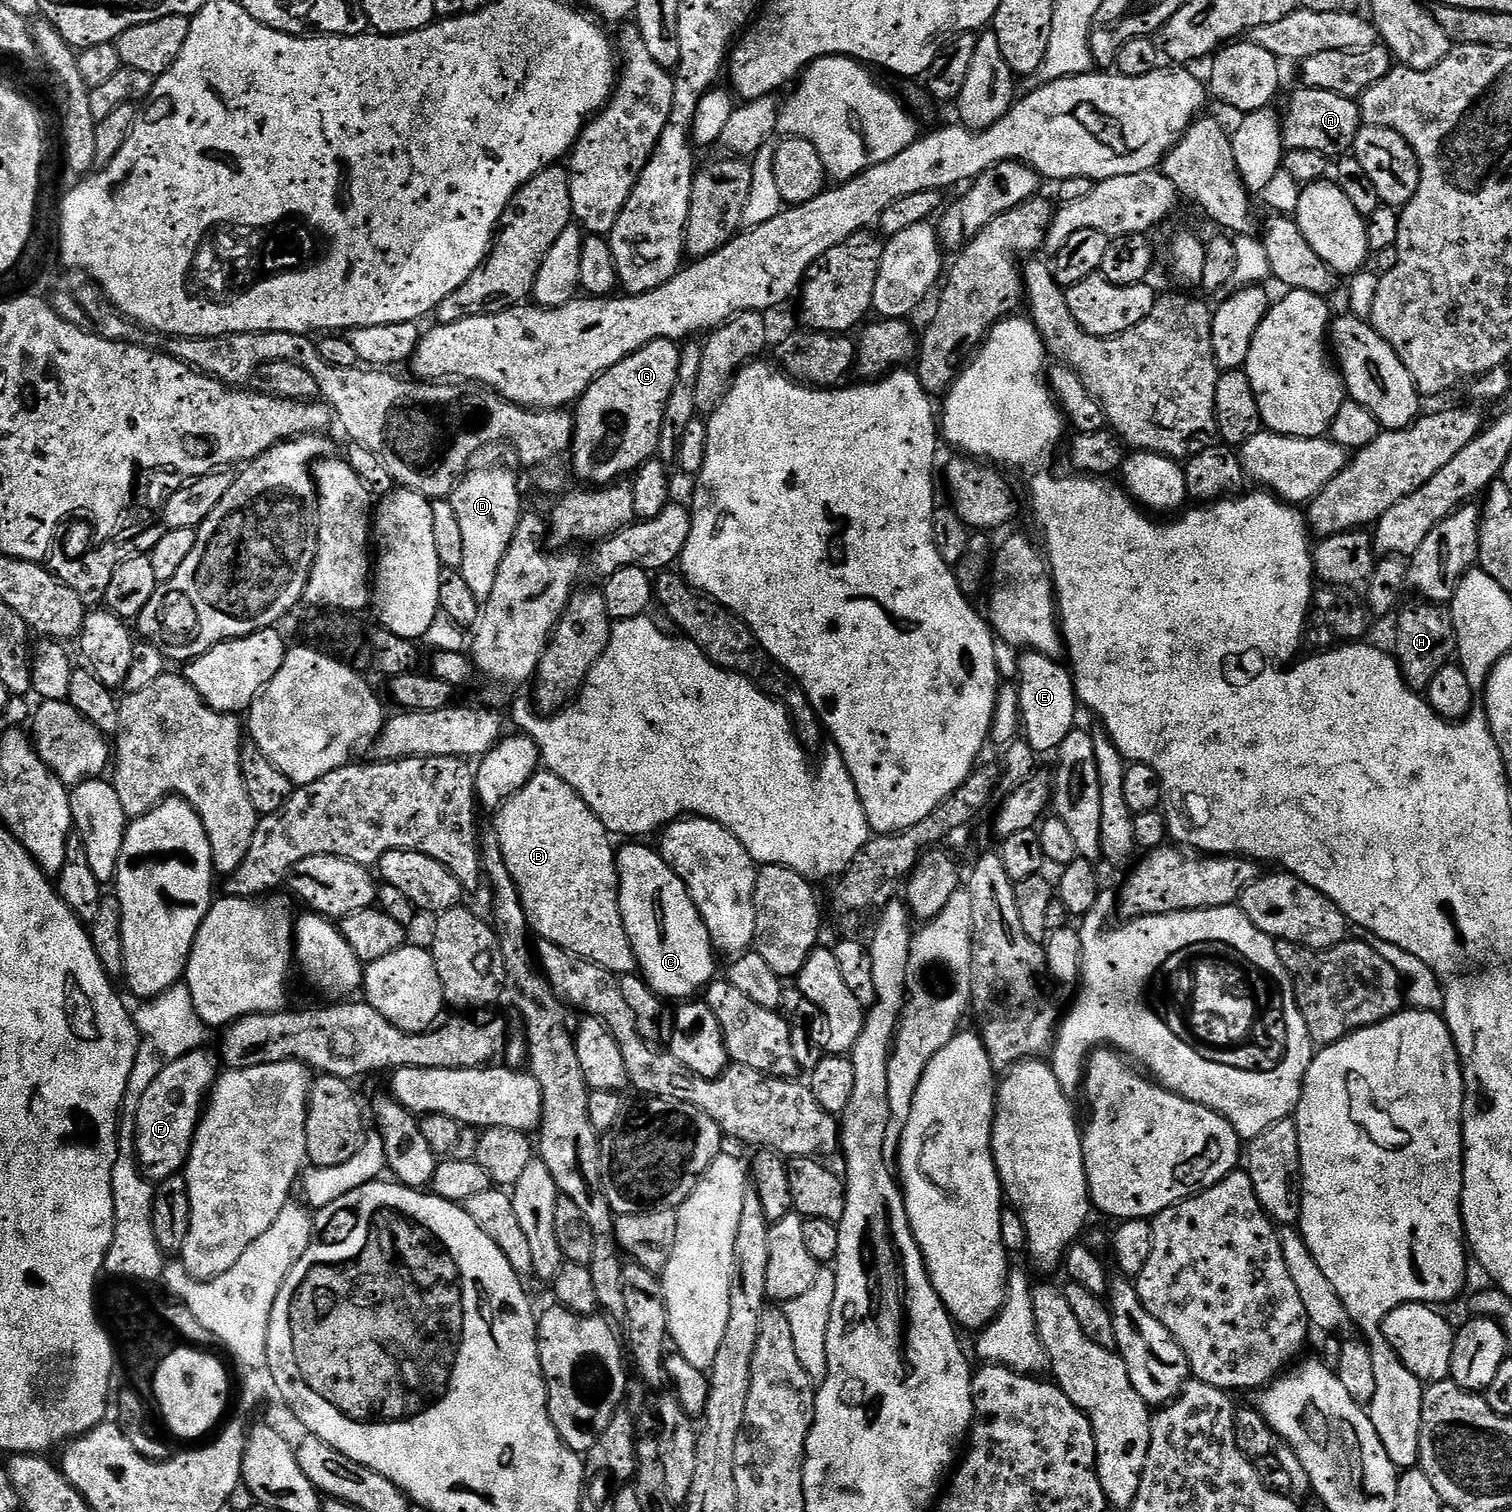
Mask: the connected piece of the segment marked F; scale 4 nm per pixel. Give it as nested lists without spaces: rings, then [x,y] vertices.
[[[197,1050],[177,1060],[171,1060],[154,1078],[154,1083],[142,1094],[136,1115],[136,1163],[145,1180],[159,1182],[177,1175],[188,1163],[192,1139],[206,1107],[206,1097],[218,1075],[217,1061]]]

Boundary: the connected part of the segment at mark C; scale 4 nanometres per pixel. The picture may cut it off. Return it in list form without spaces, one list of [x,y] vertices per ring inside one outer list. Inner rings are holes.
[[[628,842],[616,854],[616,872],[620,875],[620,913],[632,953],[636,959],[639,975],[655,990],[661,998],[669,996],[672,1002],[684,1002],[696,991],[707,989],[716,972],[718,953],[710,938],[710,930],[706,930],[706,922],[702,922],[702,914],[698,914],[698,906],[690,898],[682,878],[674,874],[674,870],[655,847],[647,848],[644,842]]]

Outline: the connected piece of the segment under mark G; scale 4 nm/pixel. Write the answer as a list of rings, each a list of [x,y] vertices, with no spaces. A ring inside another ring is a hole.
[[[655,340],[646,346],[642,346],[642,350],[638,350],[634,354],[630,354],[626,358],[622,358],[622,362],[618,362],[614,366],[610,366],[610,370],[606,370],[591,386],[580,395],[579,400],[574,405],[574,423],[572,425],[572,446],[570,449],[570,457],[572,456],[572,464],[570,460],[570,472],[573,477],[577,476],[577,481],[583,482],[588,486],[603,486],[619,481],[621,478],[634,474],[643,466],[646,461],[653,459],[660,451],[660,435],[662,434],[662,414],[666,414],[666,402],[670,399],[670,393],[674,390],[674,382],[678,382],[678,362],[680,361],[681,345],[675,340]]]

